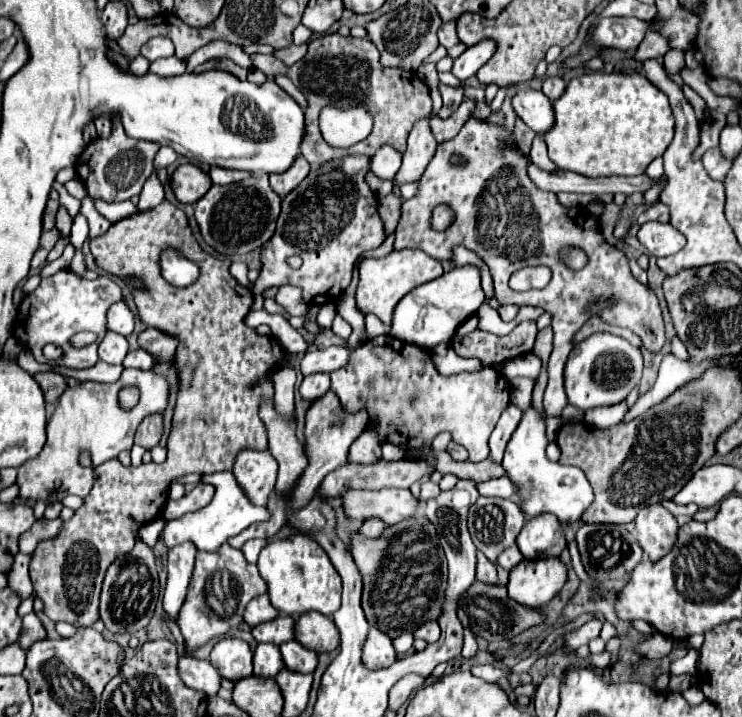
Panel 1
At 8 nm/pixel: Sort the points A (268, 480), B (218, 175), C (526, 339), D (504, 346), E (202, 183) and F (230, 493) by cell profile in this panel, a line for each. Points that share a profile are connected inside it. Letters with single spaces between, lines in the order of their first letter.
A
B
C D
E
F

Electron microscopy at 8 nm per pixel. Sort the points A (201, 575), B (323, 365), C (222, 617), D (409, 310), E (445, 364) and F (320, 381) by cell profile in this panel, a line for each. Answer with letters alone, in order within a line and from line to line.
A C
B
D
E
F

